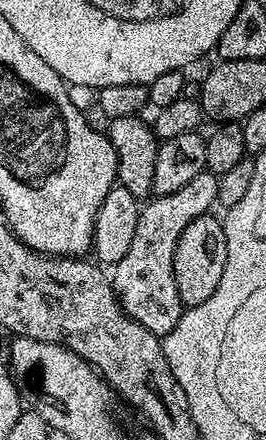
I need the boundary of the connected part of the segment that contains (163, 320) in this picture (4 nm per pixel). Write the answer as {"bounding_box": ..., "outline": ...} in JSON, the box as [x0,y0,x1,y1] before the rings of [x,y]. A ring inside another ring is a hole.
{"bounding_box":[113,171,218,338],"outline":[[[208,171],[196,174],[196,178],[192,178],[192,182],[188,182],[188,186],[180,186],[180,190],[176,190],[172,194],[154,196],[149,202],[141,205],[136,222],[136,234],[132,238],[132,250],[128,250],[128,254],[124,254],[124,258],[120,258],[120,262],[113,265],[114,293],[118,295],[122,309],[125,310],[126,315],[136,322],[140,322],[140,326],[152,330],[152,334],[156,334],[160,338],[167,336],[176,326],[176,322],[180,322],[184,311],[184,306],[180,302],[180,294],[176,294],[176,278],[172,270],[176,242],[180,238],[180,234],[184,234],[184,226],[188,226],[188,222],[192,222],[192,218],[207,215],[213,209],[210,207],[215,207],[217,199],[218,177]]]}

